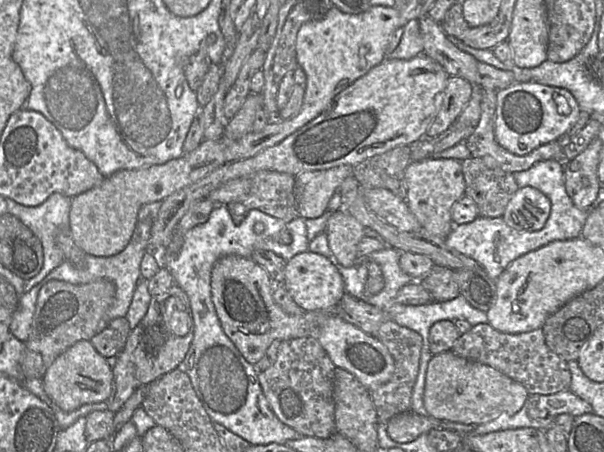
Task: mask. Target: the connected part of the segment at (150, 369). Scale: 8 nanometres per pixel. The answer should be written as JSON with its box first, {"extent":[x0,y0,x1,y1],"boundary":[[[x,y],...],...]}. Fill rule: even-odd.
{"extent":[123,284,194,384],"boundary":[[[173,284],[161,294],[152,296],[147,313],[131,330],[123,348],[123,351],[129,355],[131,361],[135,364],[136,378],[139,384],[150,384],[172,370],[179,368],[191,345],[193,333],[194,324],[190,302],[186,293],[177,284]],[[171,296],[180,299],[185,312],[189,316],[189,332],[185,336],[174,335],[165,323],[165,301]]]}

